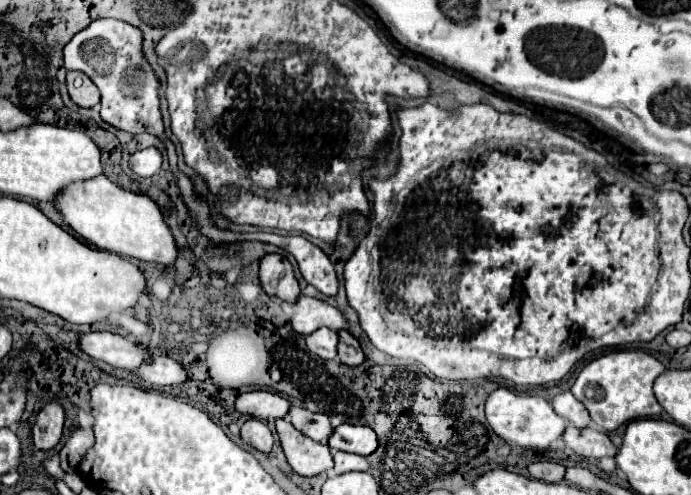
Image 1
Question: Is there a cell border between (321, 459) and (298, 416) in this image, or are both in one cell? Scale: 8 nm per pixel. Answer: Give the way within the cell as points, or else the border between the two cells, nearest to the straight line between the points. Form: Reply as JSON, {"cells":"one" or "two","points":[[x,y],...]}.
{"cells":"two","points":[[285,418],[290,423],[292,423],[292,425],[301,434],[307,435],[310,439],[313,439],[318,443],[328,444]]}

